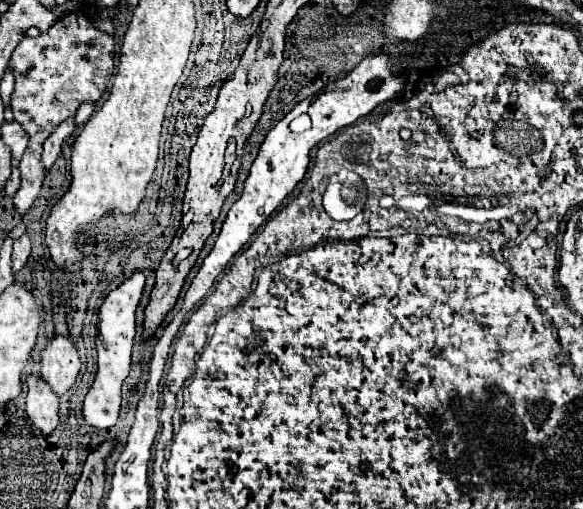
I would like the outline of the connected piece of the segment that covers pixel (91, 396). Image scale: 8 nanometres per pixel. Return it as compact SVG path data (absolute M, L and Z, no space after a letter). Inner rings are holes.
M133 271L127 281L123 281L117 289L113 289L105 297L105 301L99 309L99 321L97 321L99 371L85 397L85 403L83 403L85 421L97 429L109 429L117 423L119 405L121 405L121 383L129 375L131 347L133 347L133 337L135 337L135 309L141 299L143 285L145 285L145 271Z

